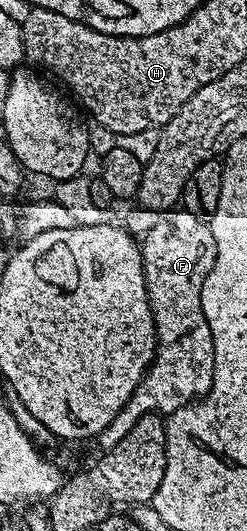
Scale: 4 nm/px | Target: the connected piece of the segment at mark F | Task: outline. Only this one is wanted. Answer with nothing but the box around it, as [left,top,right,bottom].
[97,210,215,450]

